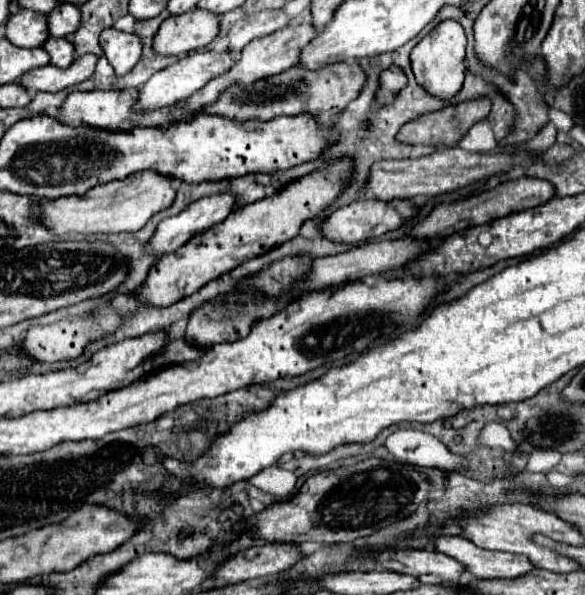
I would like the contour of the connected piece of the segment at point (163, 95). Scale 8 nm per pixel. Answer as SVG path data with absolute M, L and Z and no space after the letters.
M224 49L224 51L196 51L196 53L190 53L190 55L182 57L178 63L154 73L146 81L146 85L140 89L140 99L138 99L134 109L136 111L158 109L158 107L164 107L164 105L174 105L174 101L184 101L184 99L192 97L192 93L202 89L214 77L220 77L220 75L228 73L228 69L234 63L236 63L236 57L228 49Z

